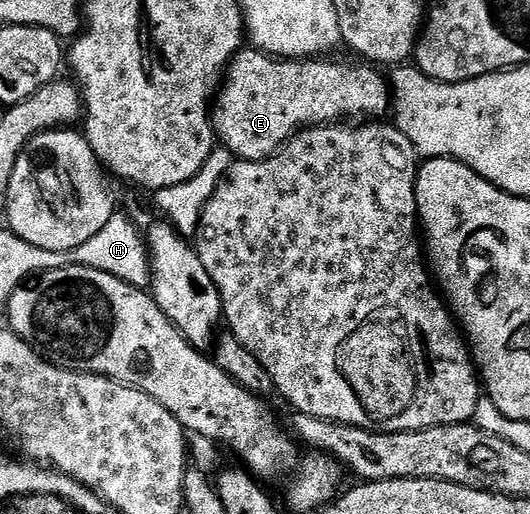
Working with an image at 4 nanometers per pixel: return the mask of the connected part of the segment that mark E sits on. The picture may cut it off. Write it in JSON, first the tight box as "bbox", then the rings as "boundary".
{"bbox":[211,49,391,161],"boundary":[[[242,49],[233,57],[233,62],[229,64],[224,76],[223,82],[215,96],[215,102],[211,107],[213,116],[213,130],[220,146],[225,147],[238,160],[246,159],[247,161],[259,161],[260,159],[270,159],[273,155],[284,147],[285,142],[298,131],[306,127],[315,127],[327,123],[340,123],[345,120],[349,121],[377,121],[385,114],[388,116],[391,111],[391,87],[380,75],[378,68],[373,65],[361,65],[365,67],[356,67],[353,63],[332,63],[329,57],[314,57],[312,59],[275,59],[271,55],[266,55],[263,51],[256,49]]]}

